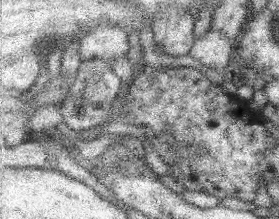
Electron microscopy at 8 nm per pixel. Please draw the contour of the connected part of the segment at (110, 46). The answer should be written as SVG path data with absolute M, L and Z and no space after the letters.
M103 23L91 29L91 33L80 42L81 59L103 59L111 64L117 57L125 57L131 51L128 30L115 23Z

